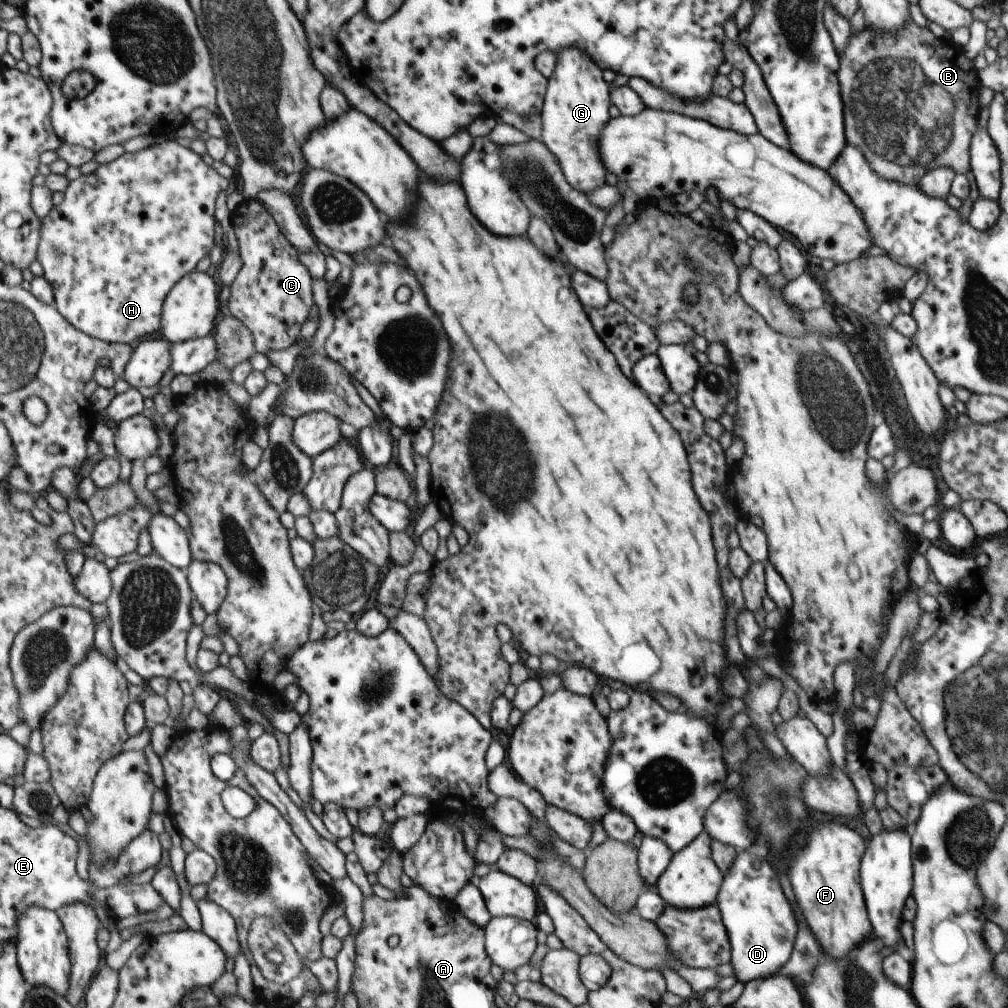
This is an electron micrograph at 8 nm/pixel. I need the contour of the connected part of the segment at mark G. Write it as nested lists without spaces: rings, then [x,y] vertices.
[[[564,48],[556,54],[556,70],[547,78],[549,83],[541,112],[540,140],[558,158],[567,180],[580,192],[588,194],[603,187],[608,174],[600,149],[603,130],[611,122],[608,84],[602,80],[600,65],[587,52],[579,48]]]

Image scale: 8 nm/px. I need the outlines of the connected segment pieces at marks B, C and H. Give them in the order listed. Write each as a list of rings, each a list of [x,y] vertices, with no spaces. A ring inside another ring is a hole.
[[[908,18],[906,26],[898,34],[888,32],[888,34],[880,36],[880,32],[876,32],[876,28],[868,28],[868,26],[865,26],[860,32],[853,31],[844,52],[840,52],[840,56],[842,62],[838,75],[840,84],[843,85],[843,99],[846,105],[846,118],[844,119],[844,126],[847,129],[846,140],[850,146],[854,146],[862,152],[870,168],[880,178],[900,182],[904,186],[920,188],[919,182],[926,176],[930,168],[952,168],[956,174],[965,175],[971,171],[971,143],[976,132],[980,132],[980,119],[986,117],[986,108],[980,106],[980,92],[984,92],[984,83],[979,78],[980,68],[976,68],[976,60],[972,59],[972,56],[968,56],[968,48],[964,48],[964,44],[957,44],[953,39],[938,38],[928,27],[922,28]]]
[[[263,201],[243,202],[234,211],[232,223],[245,265],[231,286],[229,309],[252,328],[258,352],[268,354],[292,348],[316,304],[311,269],[300,260],[299,248],[288,240],[287,233]]]
[[[166,140],[147,149],[138,152],[126,153],[114,162],[100,165],[98,172],[90,175],[82,175],[79,179],[73,180],[65,193],[64,201],[56,205],[50,216],[45,216],[42,228],[42,244],[40,244],[40,260],[46,272],[46,278],[53,284],[56,292],[56,305],[76,325],[76,328],[108,341],[109,343],[138,342],[146,334],[154,334],[163,330],[163,314],[165,302],[168,295],[175,290],[175,286],[186,275],[196,271],[196,266],[211,256],[216,248],[216,200],[220,192],[230,192],[233,189],[233,180],[224,178],[216,168],[206,164],[202,156],[194,152],[188,146],[182,146],[177,141]]]

